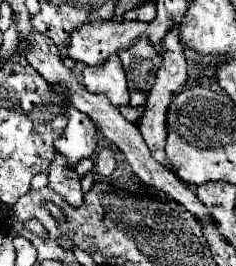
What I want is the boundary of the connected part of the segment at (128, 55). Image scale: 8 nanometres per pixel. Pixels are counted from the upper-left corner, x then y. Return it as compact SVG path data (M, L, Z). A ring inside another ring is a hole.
M137 41L137 43L133 43L131 49L121 51L119 57L123 61L129 91L131 91L129 105L131 107L145 107L147 93L155 81L155 71L159 69L159 65L153 65L149 61L149 59L157 57L157 53L149 45L149 41ZM137 43L141 43L141 45L137 45Z

